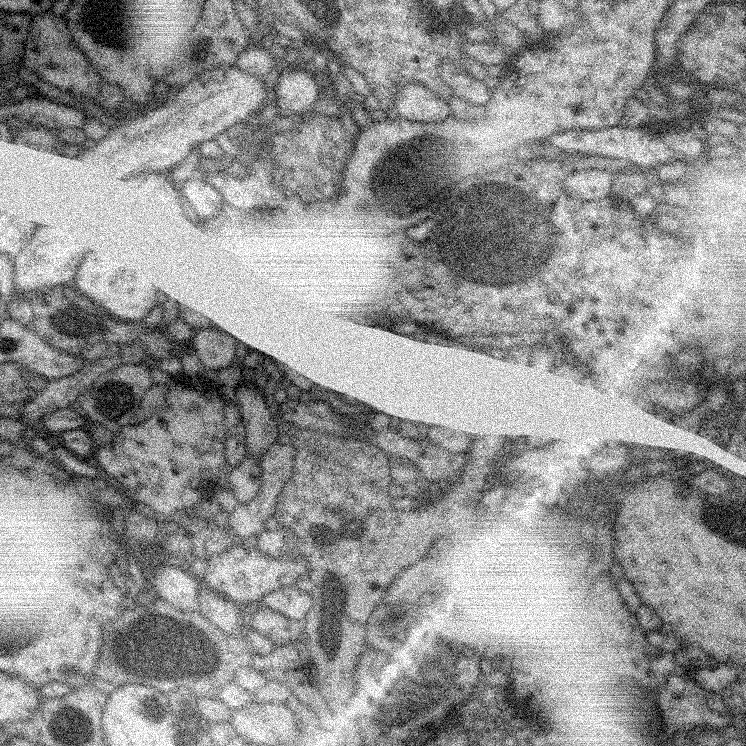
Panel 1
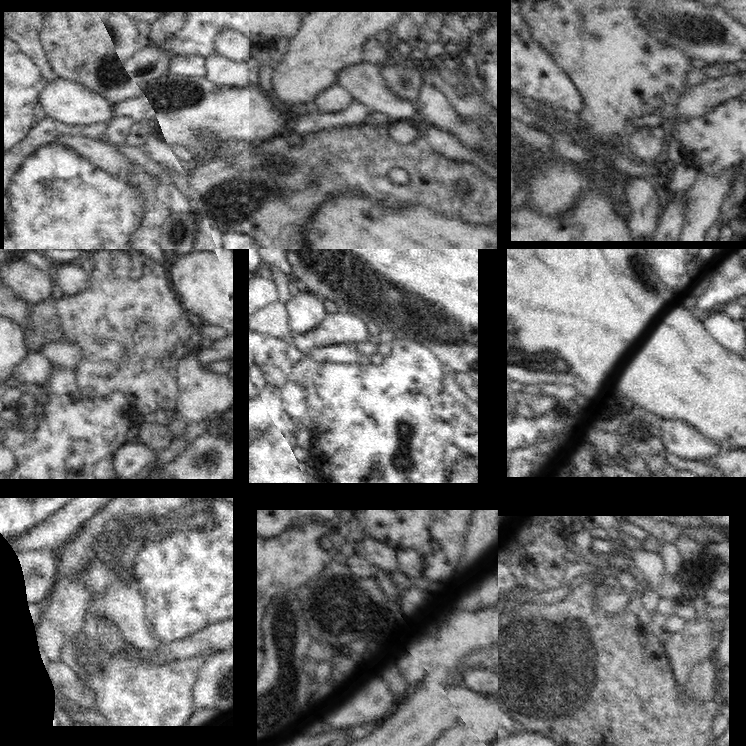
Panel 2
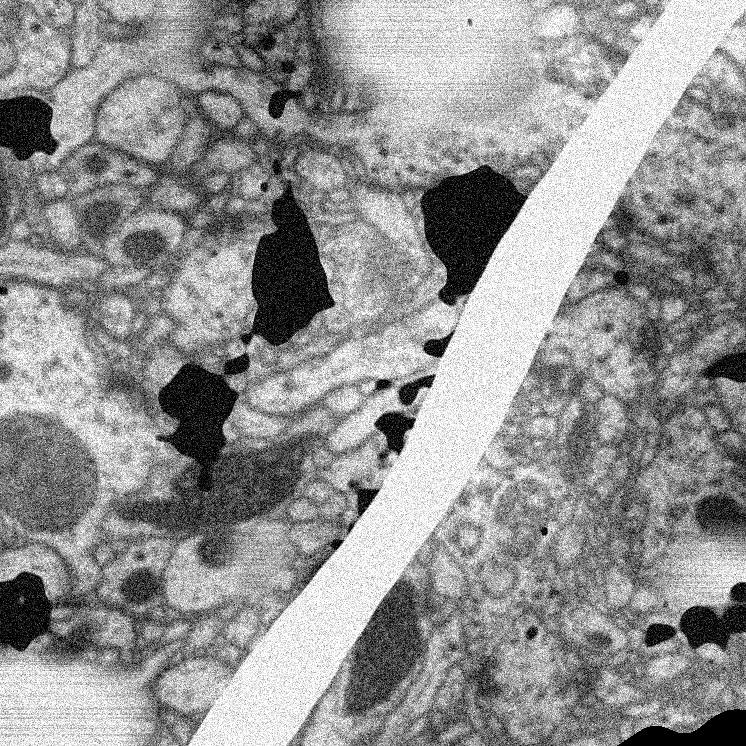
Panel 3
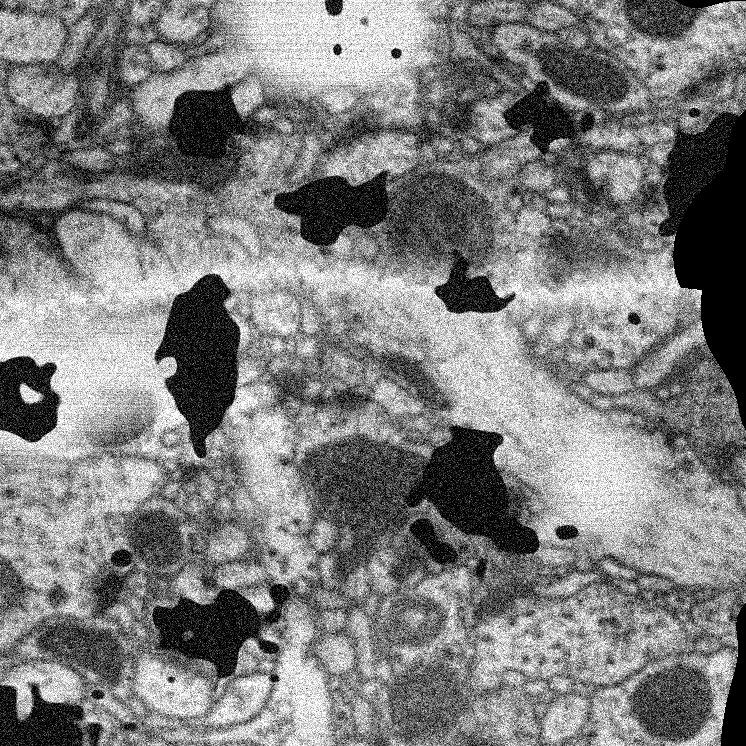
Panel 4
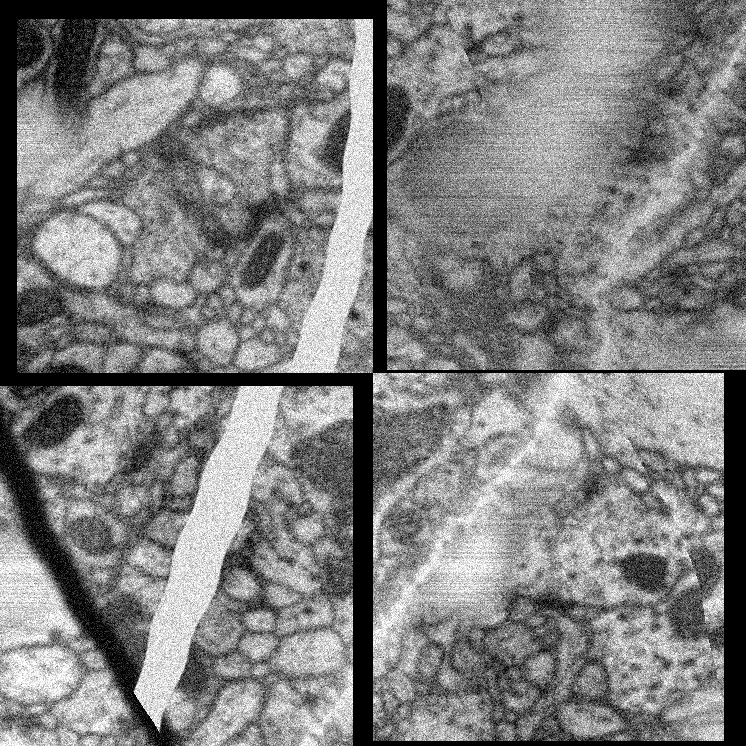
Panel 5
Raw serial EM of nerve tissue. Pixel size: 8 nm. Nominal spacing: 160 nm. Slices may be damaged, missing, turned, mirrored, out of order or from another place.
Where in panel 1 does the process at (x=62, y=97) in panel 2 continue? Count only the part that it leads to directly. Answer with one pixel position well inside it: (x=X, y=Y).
(x=117, y=24)

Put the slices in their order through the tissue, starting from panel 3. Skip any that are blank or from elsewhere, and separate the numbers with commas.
3, 1, 5, 4, 2

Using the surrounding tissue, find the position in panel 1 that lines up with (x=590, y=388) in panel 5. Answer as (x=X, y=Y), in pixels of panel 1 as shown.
(x=601, y=507)

